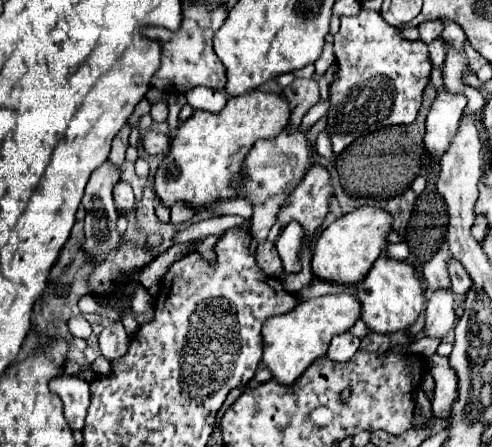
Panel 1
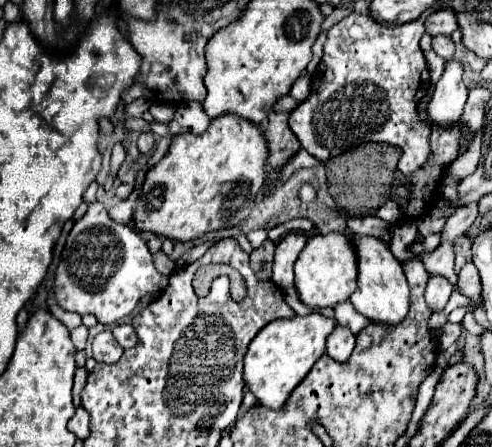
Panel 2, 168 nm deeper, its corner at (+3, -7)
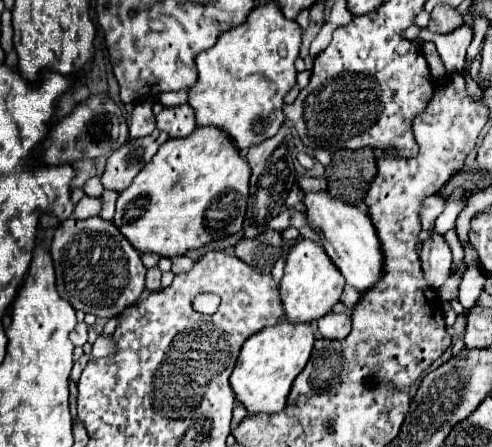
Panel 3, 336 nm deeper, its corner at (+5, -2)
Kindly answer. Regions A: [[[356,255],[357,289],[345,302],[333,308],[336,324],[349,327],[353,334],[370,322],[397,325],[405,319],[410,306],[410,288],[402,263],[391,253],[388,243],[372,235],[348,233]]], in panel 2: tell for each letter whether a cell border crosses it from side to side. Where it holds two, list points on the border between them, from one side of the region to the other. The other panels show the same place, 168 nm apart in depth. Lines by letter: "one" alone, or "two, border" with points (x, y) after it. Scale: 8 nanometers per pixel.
A: two, border (348, 300), (358, 312), (369, 322)

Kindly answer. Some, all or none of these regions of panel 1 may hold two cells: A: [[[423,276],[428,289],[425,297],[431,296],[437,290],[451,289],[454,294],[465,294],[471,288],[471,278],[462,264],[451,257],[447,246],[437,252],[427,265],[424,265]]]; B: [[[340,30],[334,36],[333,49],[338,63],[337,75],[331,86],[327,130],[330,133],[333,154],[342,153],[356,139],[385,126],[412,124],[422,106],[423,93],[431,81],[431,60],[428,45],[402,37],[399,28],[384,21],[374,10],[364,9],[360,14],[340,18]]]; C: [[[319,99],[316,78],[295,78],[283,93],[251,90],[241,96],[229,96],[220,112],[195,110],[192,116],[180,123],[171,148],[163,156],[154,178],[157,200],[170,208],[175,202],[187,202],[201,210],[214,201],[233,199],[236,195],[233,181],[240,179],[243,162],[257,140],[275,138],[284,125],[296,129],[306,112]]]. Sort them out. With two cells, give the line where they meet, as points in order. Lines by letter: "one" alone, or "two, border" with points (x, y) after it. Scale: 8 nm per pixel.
A: two, border (450, 256), (446, 261), (446, 269), (451, 288)
B: one
C: two, border (283, 93), (288, 103), (288, 123)

